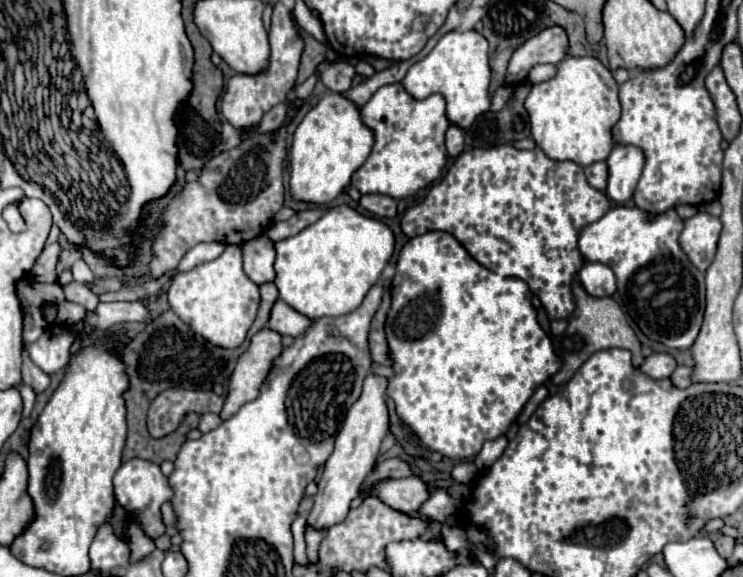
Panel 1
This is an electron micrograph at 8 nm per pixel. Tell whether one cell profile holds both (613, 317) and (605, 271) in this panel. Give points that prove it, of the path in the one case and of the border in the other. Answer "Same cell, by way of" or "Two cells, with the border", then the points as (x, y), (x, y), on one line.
Two cells, with the border (576, 278), (579, 279), (582, 288), (586, 290), (586, 292), (591, 297), (612, 297)

